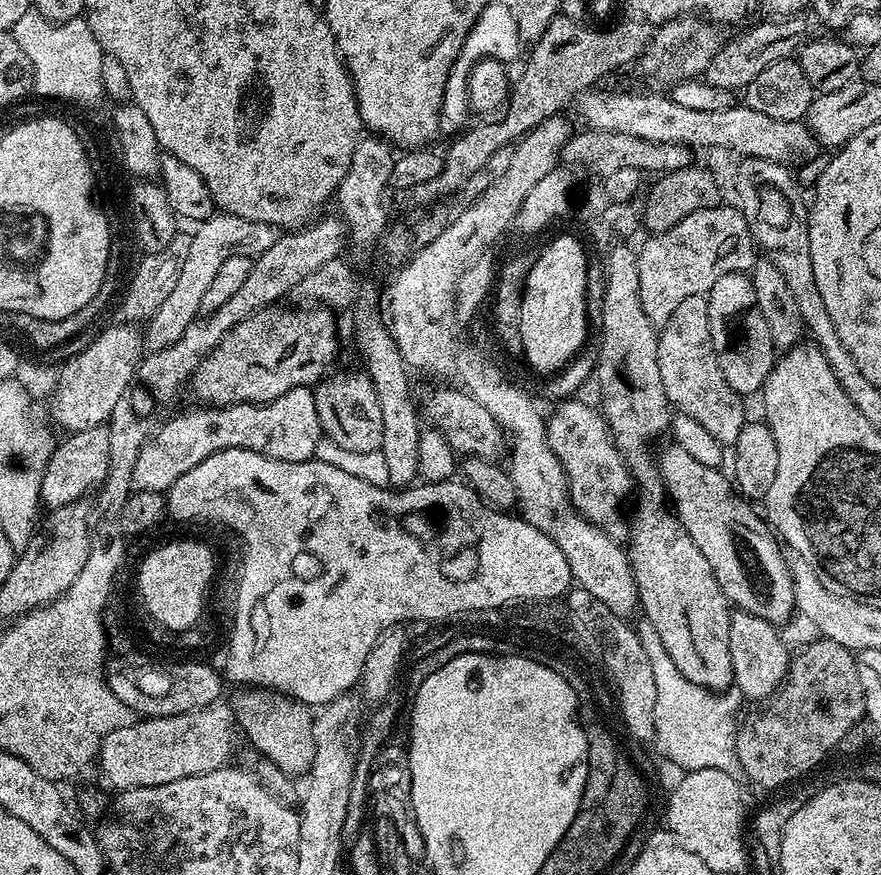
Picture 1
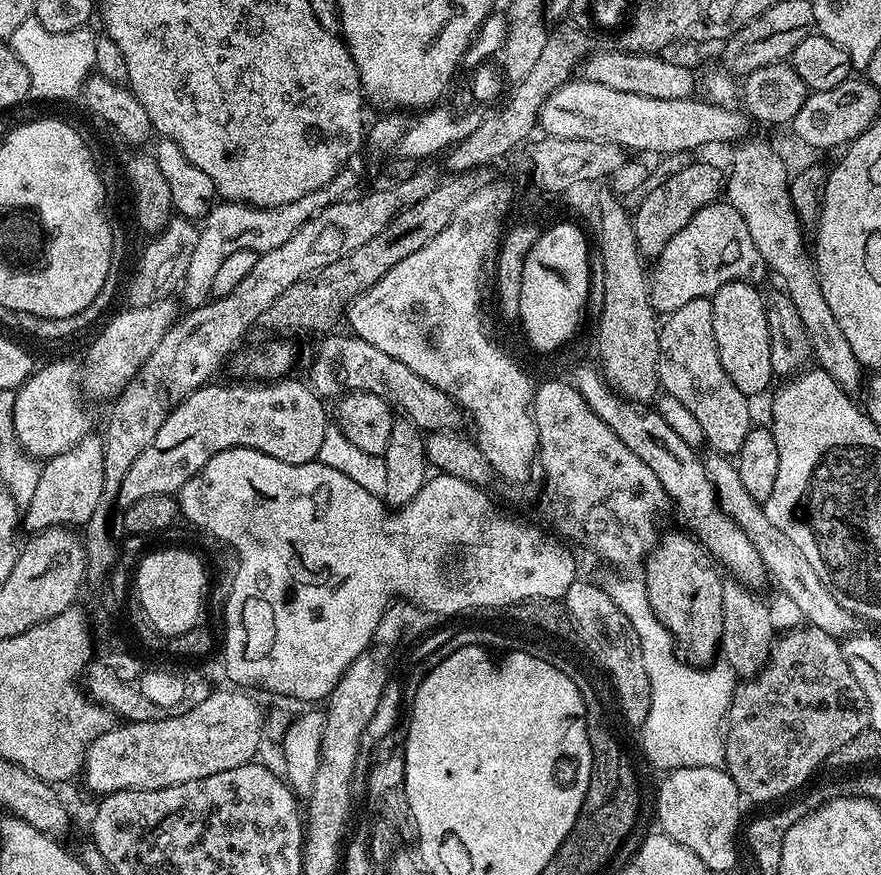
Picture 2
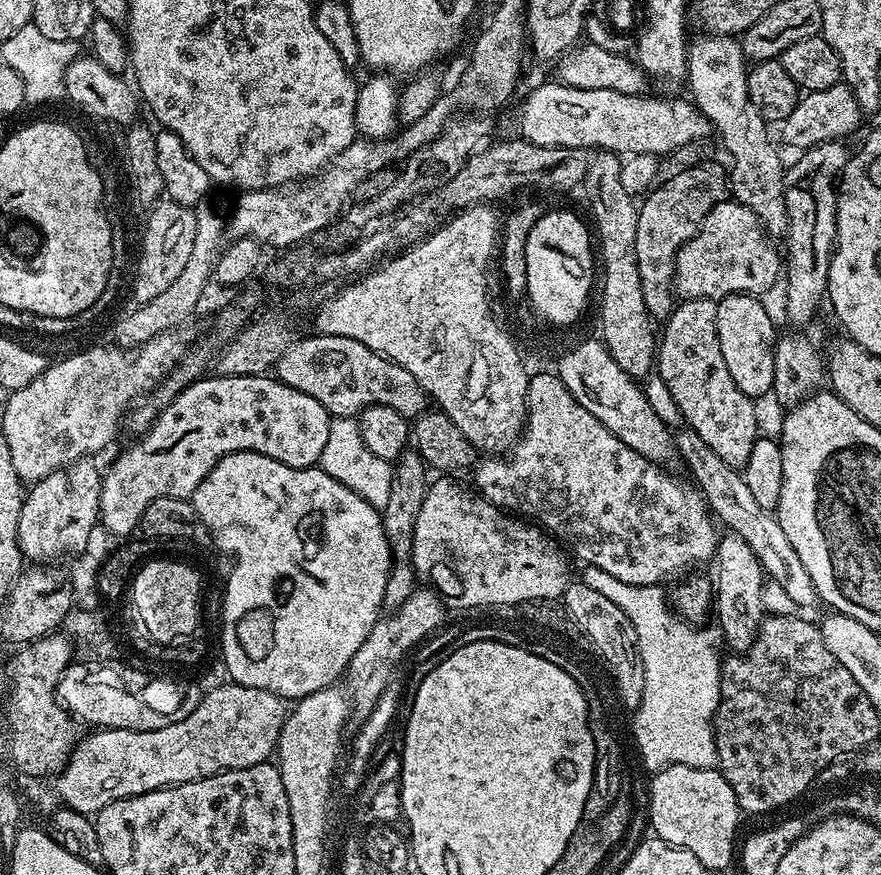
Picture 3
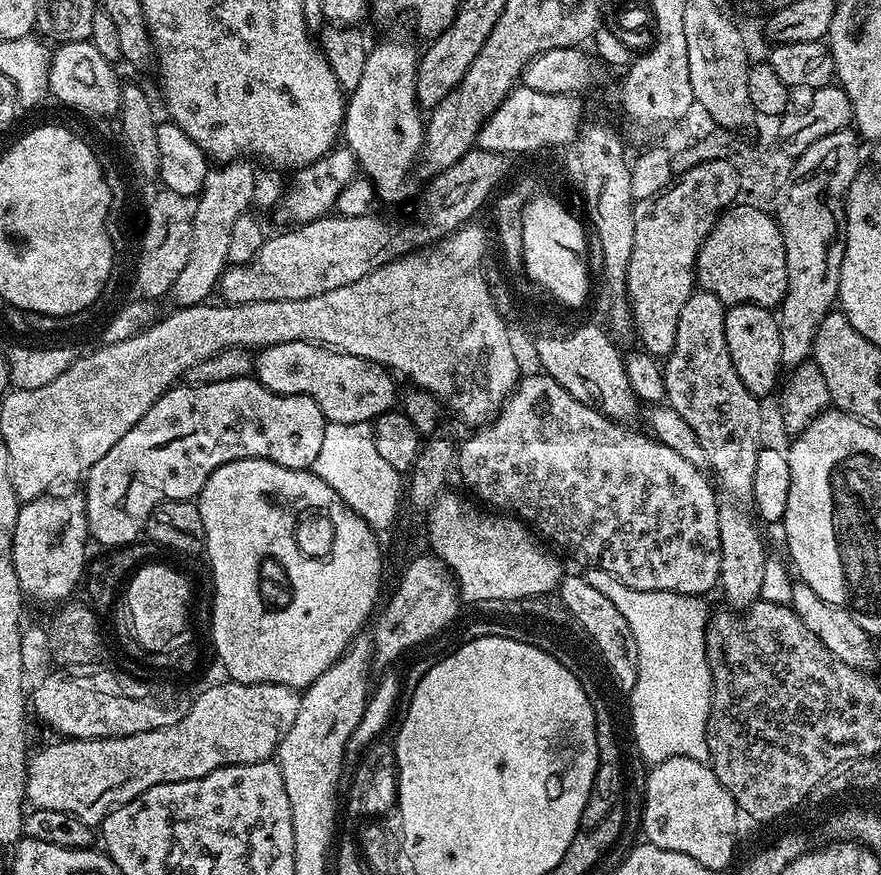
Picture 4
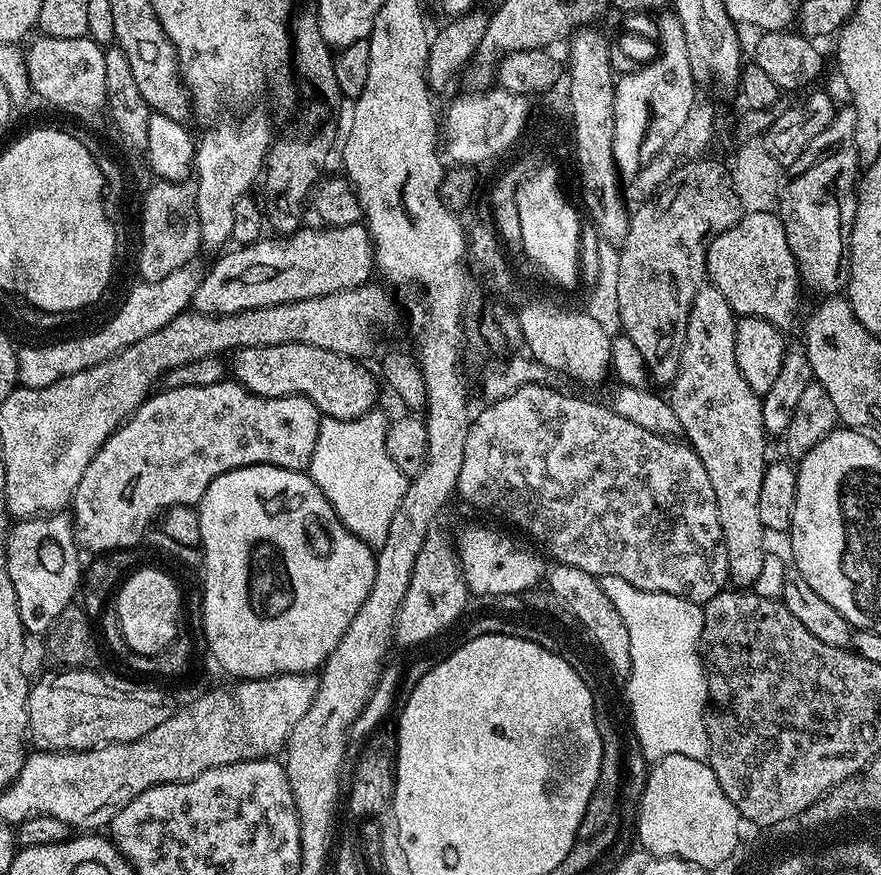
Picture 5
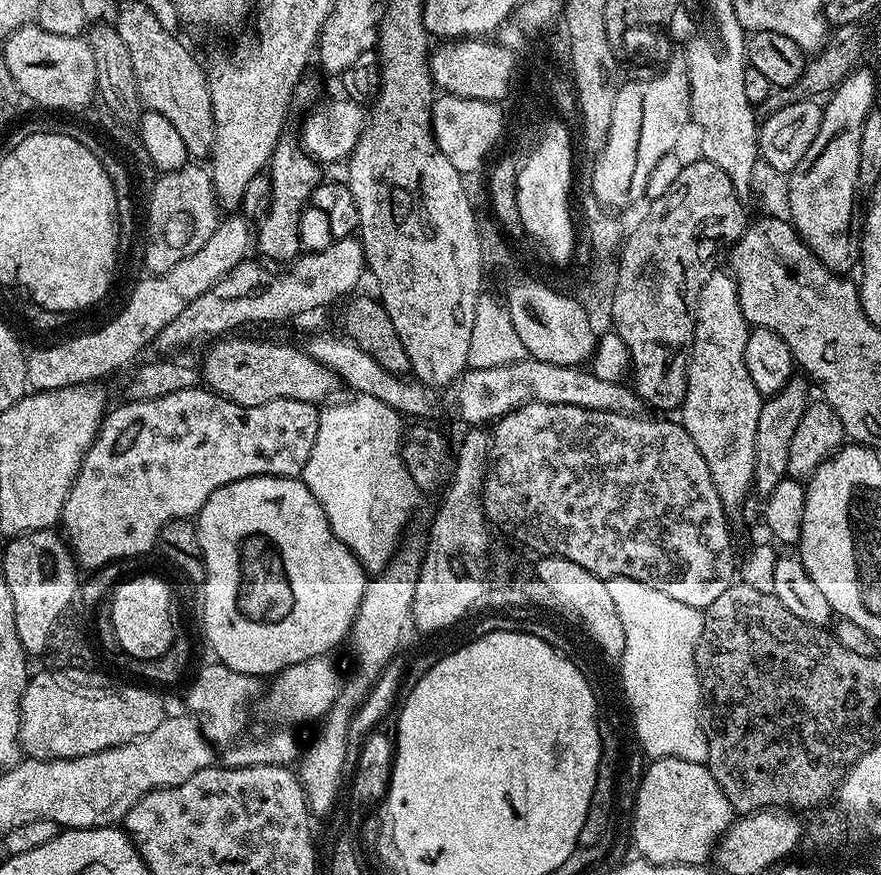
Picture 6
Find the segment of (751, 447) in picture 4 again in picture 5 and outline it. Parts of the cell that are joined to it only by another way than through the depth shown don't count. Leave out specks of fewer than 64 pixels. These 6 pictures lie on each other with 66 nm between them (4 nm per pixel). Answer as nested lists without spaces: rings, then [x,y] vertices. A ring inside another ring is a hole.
[[[705,282],[698,294],[694,294],[690,318],[686,322],[686,342],[682,346],[678,374],[670,385],[670,403],[674,414],[678,414],[683,439],[695,450],[698,458],[702,458],[702,466],[706,466],[706,475],[714,486],[714,498],[718,502],[718,522],[722,526],[728,559],[728,579],[737,589],[748,590],[755,585],[758,574],[762,571],[766,553],[766,529],[762,526],[762,518],[758,518],[758,494],[762,490],[766,467],[766,433],[762,422],[761,397],[752,389],[750,382],[742,378],[742,370],[738,370],[738,358],[734,358],[737,319],[730,302],[726,302],[726,294],[722,294],[722,290],[715,288],[711,282]]]

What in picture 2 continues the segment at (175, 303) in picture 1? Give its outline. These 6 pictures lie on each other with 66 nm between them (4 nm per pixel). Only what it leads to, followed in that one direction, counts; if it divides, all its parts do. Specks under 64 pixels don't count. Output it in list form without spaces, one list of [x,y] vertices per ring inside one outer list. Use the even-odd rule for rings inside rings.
[[[356,158],[349,160],[333,180],[326,182],[326,186],[290,204],[283,204],[281,208],[255,208],[252,204],[238,204],[233,200],[216,203],[202,221],[202,227],[198,231],[198,246],[194,246],[194,254],[190,254],[190,266],[186,266],[182,285],[183,307],[191,310],[208,303],[212,296],[214,274],[222,267],[222,258],[230,258],[230,254],[243,248],[249,248],[257,254],[274,250],[274,246],[282,246],[282,242],[294,238],[298,229],[322,210],[345,199],[351,193],[348,191],[360,180],[358,161]]]

